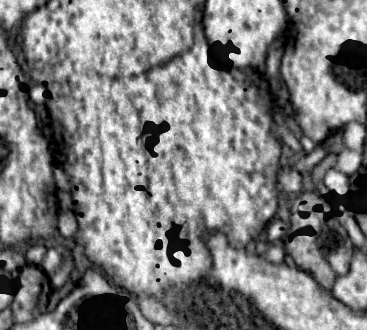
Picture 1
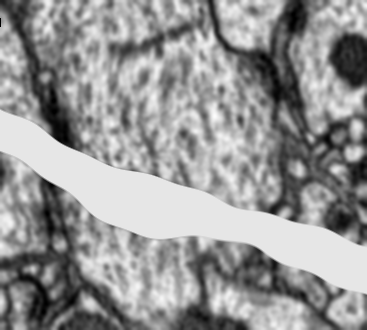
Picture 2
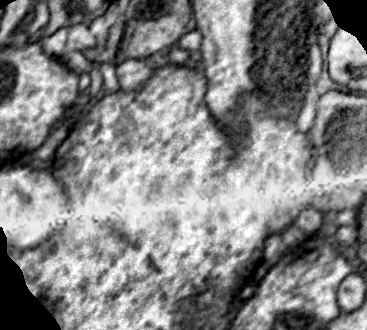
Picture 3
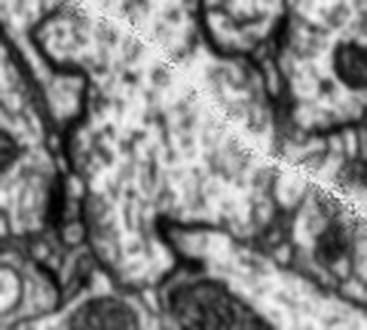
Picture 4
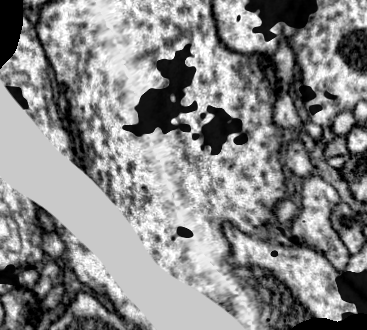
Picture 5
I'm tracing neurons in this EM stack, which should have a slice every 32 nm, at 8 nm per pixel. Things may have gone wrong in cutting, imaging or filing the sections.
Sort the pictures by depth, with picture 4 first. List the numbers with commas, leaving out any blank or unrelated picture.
4, 3, 1, 2, 5

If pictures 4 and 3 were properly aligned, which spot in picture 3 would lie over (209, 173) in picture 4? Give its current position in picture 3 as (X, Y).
(168, 148)

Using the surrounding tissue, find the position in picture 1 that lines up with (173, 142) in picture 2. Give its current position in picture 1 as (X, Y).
(169, 153)

